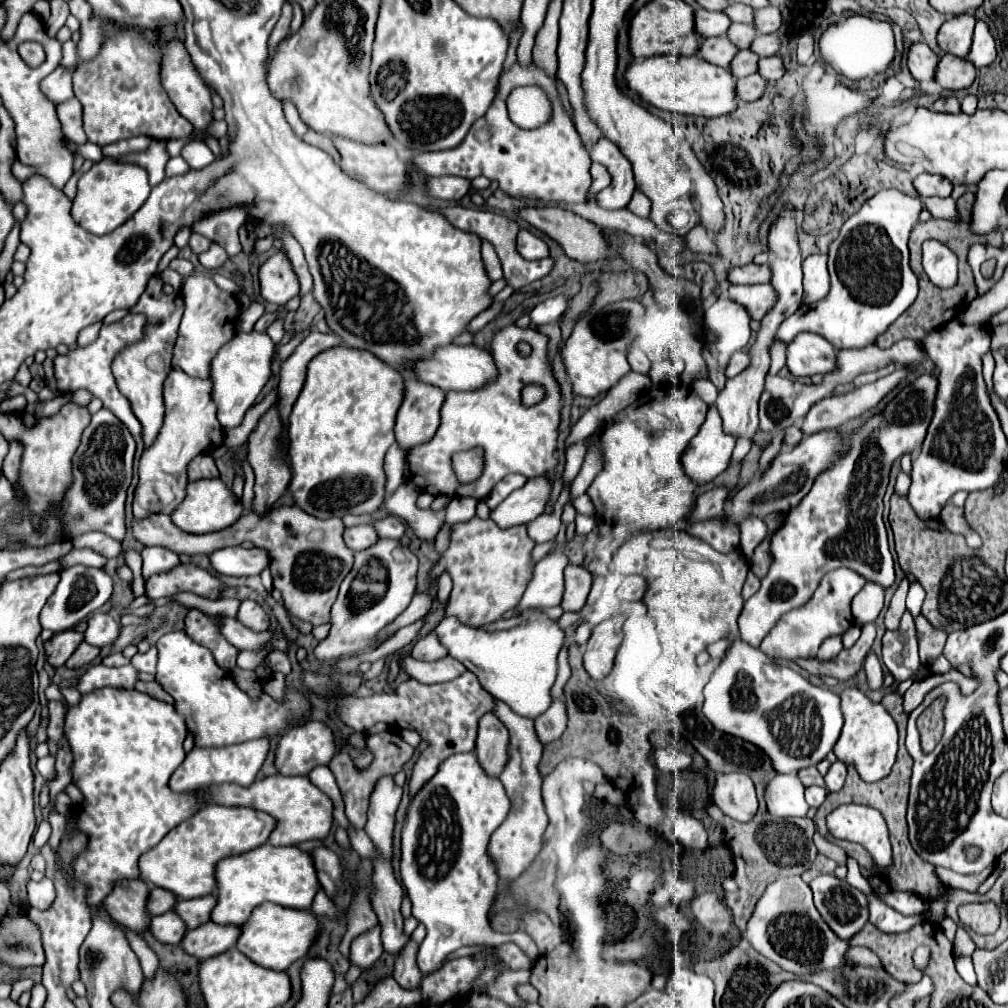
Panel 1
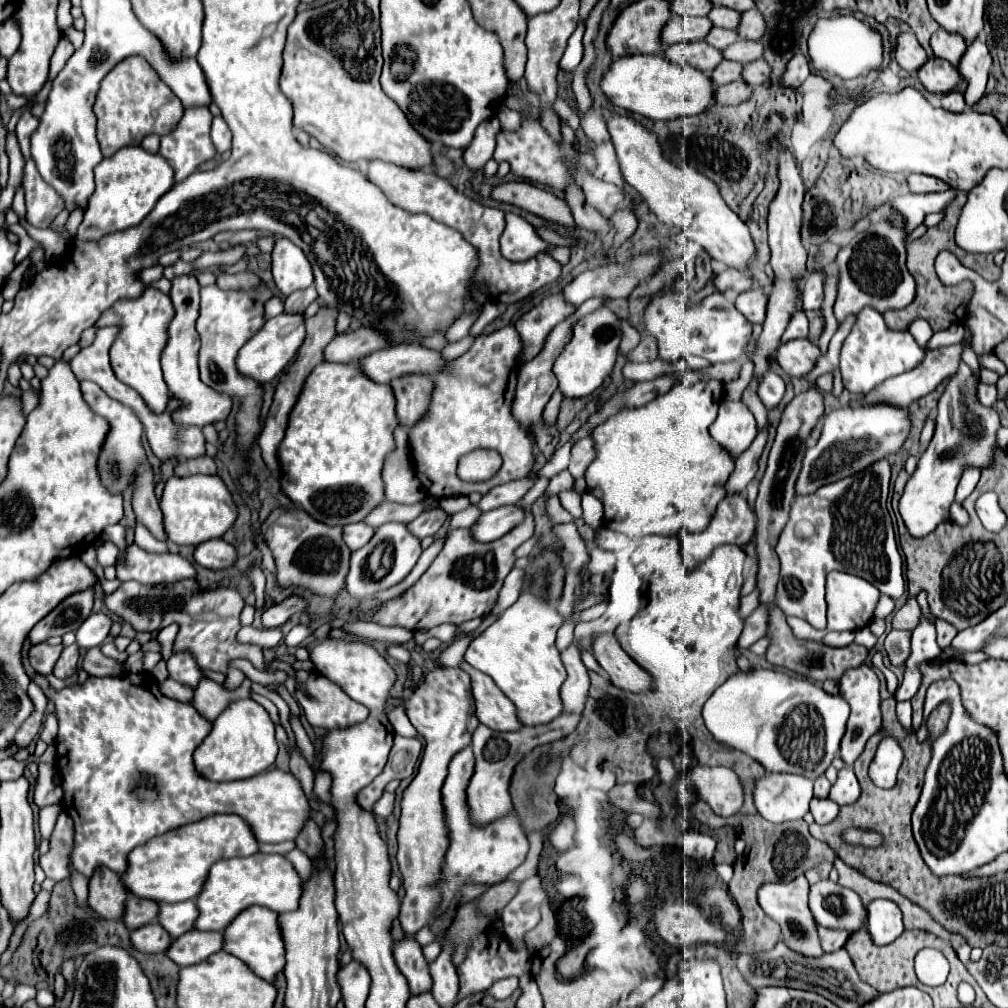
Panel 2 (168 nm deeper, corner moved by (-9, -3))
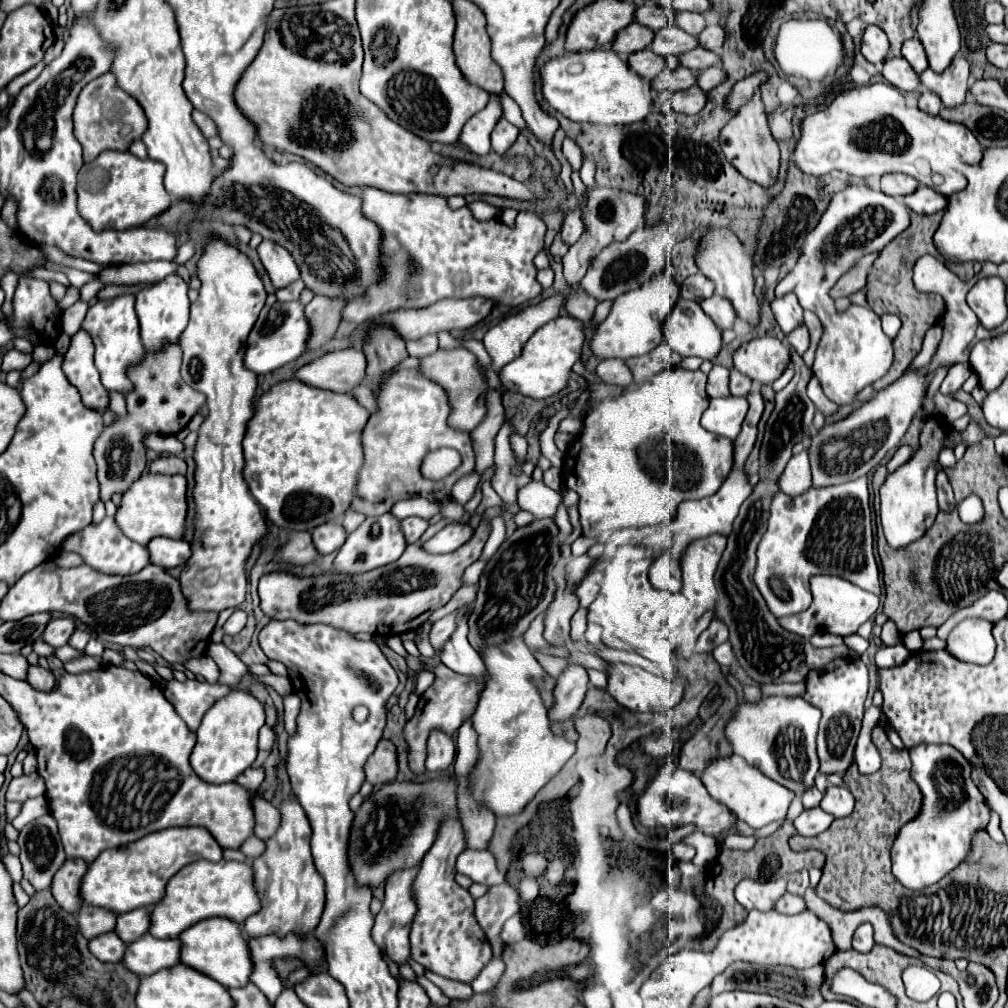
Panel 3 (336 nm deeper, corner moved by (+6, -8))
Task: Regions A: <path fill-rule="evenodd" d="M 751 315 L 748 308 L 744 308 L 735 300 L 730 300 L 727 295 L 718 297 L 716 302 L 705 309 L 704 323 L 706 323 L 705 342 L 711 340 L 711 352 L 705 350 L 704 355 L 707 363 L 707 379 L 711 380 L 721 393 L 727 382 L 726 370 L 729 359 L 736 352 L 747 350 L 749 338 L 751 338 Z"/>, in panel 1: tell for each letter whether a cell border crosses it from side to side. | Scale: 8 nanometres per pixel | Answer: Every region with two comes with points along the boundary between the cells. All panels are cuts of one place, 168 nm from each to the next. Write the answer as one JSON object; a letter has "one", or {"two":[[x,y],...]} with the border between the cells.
{"A":"one"}

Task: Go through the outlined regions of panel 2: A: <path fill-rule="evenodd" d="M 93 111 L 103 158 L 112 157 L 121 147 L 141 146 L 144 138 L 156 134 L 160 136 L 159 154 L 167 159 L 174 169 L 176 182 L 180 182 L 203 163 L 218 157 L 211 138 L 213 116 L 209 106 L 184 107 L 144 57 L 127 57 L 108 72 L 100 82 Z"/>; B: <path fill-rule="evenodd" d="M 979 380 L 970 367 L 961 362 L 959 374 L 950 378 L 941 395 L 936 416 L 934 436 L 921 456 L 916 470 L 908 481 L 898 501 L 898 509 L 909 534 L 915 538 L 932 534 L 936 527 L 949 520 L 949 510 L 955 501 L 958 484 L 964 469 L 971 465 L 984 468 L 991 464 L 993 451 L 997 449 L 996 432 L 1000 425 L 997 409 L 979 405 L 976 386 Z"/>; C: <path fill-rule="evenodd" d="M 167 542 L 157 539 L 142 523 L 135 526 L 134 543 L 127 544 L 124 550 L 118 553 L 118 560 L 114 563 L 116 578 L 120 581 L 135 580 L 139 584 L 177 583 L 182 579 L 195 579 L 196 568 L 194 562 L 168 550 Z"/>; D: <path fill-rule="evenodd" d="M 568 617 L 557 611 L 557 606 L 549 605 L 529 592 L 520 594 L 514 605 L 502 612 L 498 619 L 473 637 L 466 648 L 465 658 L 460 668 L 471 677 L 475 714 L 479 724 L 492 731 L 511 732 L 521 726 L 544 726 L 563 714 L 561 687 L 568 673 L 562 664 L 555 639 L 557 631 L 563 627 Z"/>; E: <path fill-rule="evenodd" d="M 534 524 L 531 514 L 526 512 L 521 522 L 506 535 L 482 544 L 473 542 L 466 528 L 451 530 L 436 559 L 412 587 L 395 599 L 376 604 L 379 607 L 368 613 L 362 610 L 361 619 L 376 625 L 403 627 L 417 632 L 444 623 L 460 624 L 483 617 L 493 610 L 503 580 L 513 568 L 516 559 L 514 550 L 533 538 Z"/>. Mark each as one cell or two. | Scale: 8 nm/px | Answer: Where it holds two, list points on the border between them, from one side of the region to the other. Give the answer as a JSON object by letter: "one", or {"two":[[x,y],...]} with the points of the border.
{"A":{"two":[[183,106],[183,112],[175,126],[160,136]]},"B":"one","C":{"two":[[134,543],[151,552],[169,550]]},"D":{"two":[[464,658],[467,662],[485,672],[513,704],[515,716],[521,725]]},"E":"one"}

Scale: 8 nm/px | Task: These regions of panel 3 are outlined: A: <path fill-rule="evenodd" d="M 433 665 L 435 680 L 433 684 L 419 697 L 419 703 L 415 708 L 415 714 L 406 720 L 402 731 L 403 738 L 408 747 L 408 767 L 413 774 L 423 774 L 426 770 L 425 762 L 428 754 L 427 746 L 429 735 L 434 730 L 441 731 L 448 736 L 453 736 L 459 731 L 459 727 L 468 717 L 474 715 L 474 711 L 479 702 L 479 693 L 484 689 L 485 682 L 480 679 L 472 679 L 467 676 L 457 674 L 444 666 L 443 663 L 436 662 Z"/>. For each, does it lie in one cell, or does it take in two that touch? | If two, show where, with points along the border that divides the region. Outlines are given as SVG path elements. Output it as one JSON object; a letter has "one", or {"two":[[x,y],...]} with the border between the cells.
{"A":"one"}

